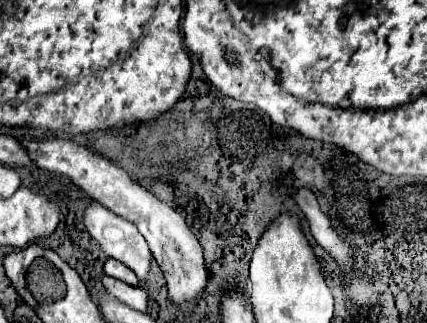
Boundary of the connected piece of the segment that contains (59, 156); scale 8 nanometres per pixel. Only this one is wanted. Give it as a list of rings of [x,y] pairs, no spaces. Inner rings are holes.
[[[21,138],[19,140],[27,150],[29,156],[41,166],[43,170],[63,174],[73,180],[75,186],[79,186],[83,192],[87,192],[93,200],[101,202],[115,214],[121,214],[123,218],[129,218],[143,238],[149,244],[149,250],[157,264],[161,266],[167,286],[169,286],[169,300],[175,306],[191,304],[191,300],[199,298],[207,284],[207,270],[203,264],[203,250],[193,236],[193,232],[187,228],[185,220],[181,214],[177,214],[171,206],[165,202],[157,200],[149,190],[141,188],[135,184],[125,170],[109,162],[107,158],[75,144],[73,140],[67,138],[45,138],[45,140],[35,140],[35,138]]]

